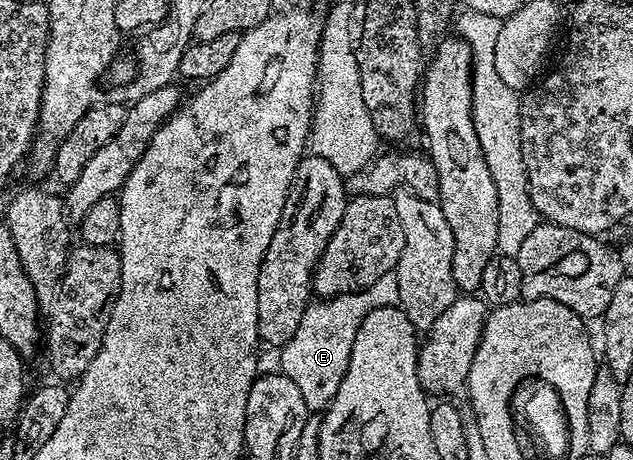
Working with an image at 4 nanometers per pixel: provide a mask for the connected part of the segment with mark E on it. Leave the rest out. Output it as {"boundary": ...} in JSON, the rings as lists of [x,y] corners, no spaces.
{"boundary":[[[390,274],[378,277],[378,281],[374,281],[374,285],[370,285],[365,291],[333,295],[323,301],[316,301],[320,303],[313,302],[306,309],[302,317],[302,325],[294,329],[294,337],[290,337],[290,341],[279,348],[278,355],[280,355],[279,370],[290,381],[294,381],[294,385],[298,385],[298,390],[302,393],[302,401],[306,401],[309,412],[323,412],[331,405],[332,399],[338,393],[338,385],[342,385],[342,377],[350,365],[350,353],[354,349],[354,337],[358,333],[360,322],[374,309],[393,306],[399,298],[396,276]]]}

